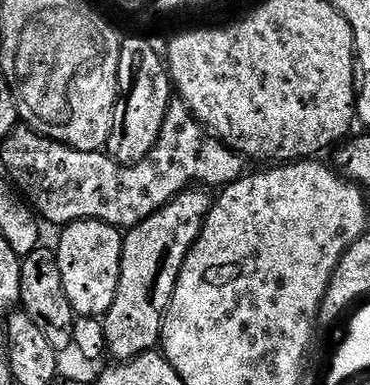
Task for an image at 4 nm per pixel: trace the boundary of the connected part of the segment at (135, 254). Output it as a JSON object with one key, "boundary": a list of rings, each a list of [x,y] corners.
{"boundary":[[[165,207],[155,211],[147,219],[140,221],[137,226],[131,228],[124,239],[122,257],[122,277],[119,280],[119,287],[114,295],[112,307],[104,314],[100,321],[100,332],[105,337],[107,354],[117,362],[127,361],[137,357],[140,353],[153,350],[161,340],[163,312],[154,305],[152,301],[152,289],[154,281],[160,273],[160,265],[164,261],[166,250],[173,243],[174,233],[180,221],[179,215],[172,210],[172,207]]]}

